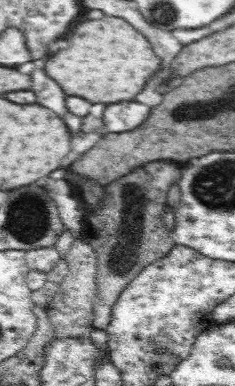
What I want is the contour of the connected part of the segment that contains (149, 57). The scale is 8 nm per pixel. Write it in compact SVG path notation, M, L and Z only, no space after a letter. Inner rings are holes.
M105 16L99 20L77 22L69 34L71 36L67 38L79 40L67 40L67 48L59 50L53 58L45 62L45 72L63 88L65 94L81 96L91 104L111 104L121 102L125 98L129 100L131 96L143 90L145 80L161 64L161 60L153 54L147 38L141 38L143 34L139 34L123 18L117 20L113 16Z

